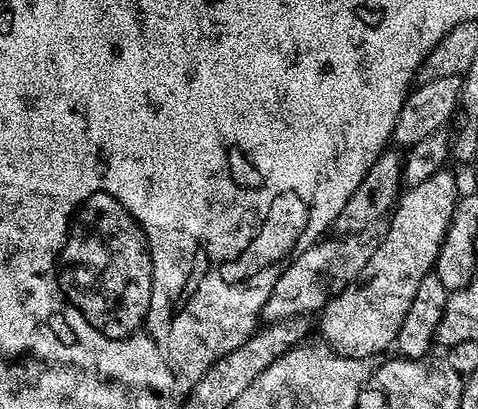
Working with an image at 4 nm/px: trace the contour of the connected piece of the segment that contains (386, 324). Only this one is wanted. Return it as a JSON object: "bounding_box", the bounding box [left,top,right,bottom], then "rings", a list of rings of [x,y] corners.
{"bounding_box":[319,168,462,359],"rings":[[[447,168],[439,169],[426,179],[426,183],[418,183],[401,192],[384,237],[374,255],[370,255],[370,263],[366,263],[354,283],[336,294],[319,314],[323,344],[335,353],[372,359],[375,353],[395,346],[396,332],[402,327],[402,319],[406,319],[406,311],[410,311],[418,283],[436,268],[442,239],[446,239],[454,207],[462,196],[455,175],[448,172]]]}

